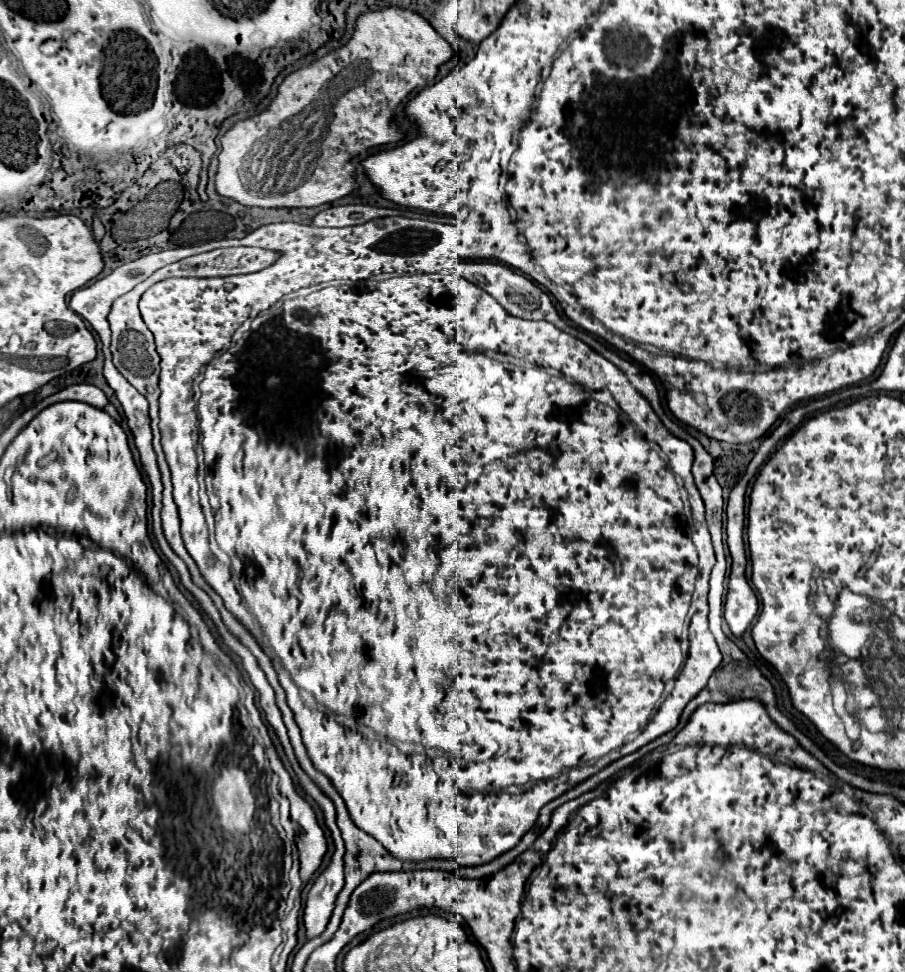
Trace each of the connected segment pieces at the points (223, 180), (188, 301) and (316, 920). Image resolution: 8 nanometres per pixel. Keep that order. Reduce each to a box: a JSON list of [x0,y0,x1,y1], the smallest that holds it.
[[216,6,454,210],[70,216,722,867],[304,874,340,940]]

